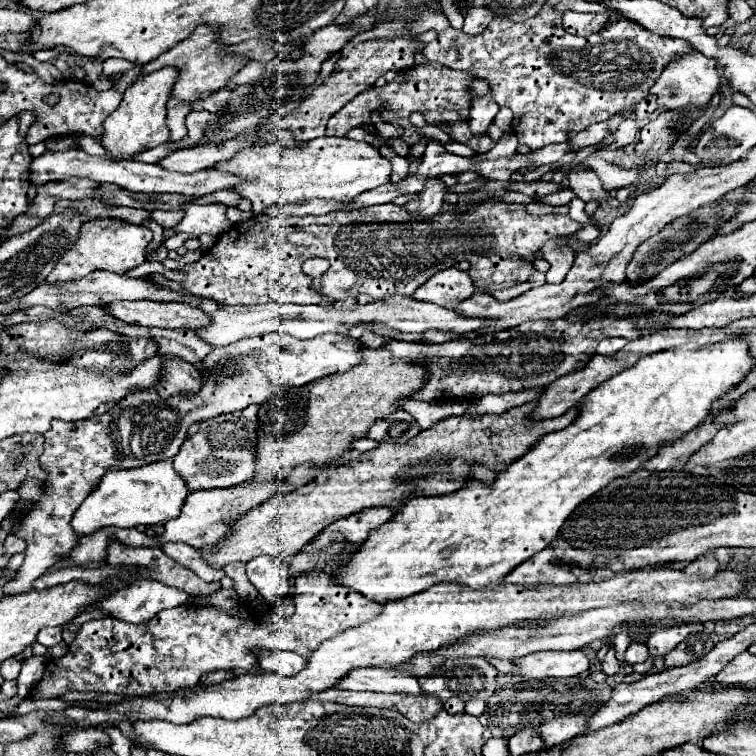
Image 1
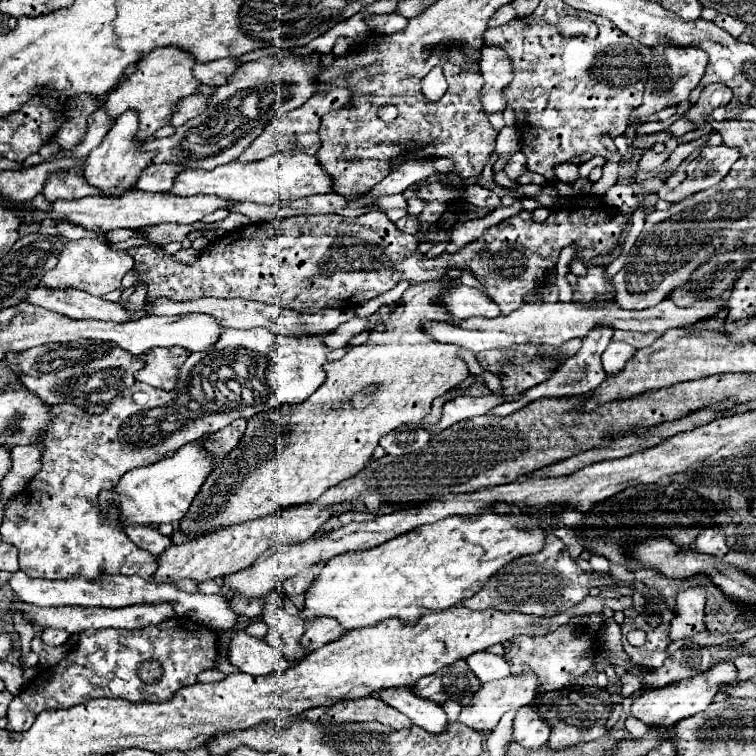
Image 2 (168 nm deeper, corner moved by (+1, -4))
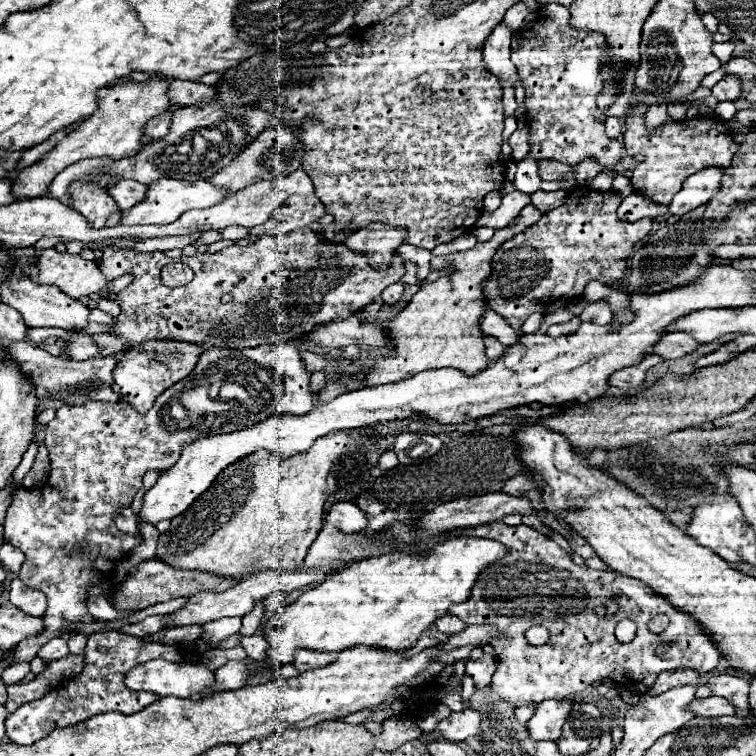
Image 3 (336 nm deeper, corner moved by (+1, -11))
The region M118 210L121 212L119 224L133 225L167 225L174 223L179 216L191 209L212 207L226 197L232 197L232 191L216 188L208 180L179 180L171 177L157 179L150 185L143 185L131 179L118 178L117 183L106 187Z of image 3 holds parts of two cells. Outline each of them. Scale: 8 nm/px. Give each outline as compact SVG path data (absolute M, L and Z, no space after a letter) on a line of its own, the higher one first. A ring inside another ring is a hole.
M171 177L157 179L154 183L147 185L145 198L134 207L127 210L120 210L121 219L119 224L123 226L133 225L167 225L174 223L179 216L191 209L202 209L212 207L222 202L226 197L232 197L232 191L216 188L208 180L179 180Z
M118 178L117 183L106 187L118 210L127 210L145 198L147 187L131 179Z

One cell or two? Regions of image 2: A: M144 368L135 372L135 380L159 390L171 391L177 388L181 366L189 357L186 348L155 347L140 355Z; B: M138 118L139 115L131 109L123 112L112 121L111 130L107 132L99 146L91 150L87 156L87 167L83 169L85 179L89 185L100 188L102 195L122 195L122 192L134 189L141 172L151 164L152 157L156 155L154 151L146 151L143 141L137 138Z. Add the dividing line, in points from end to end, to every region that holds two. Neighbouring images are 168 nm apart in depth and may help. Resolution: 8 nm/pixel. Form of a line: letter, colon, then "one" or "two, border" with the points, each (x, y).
A: one
B: one

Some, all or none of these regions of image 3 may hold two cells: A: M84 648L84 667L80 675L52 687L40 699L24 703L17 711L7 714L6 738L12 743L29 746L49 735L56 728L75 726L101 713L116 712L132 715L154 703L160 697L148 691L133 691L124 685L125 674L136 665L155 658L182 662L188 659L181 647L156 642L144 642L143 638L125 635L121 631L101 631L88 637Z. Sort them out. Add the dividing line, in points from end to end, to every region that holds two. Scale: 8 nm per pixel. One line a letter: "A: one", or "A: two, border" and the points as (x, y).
A: one

